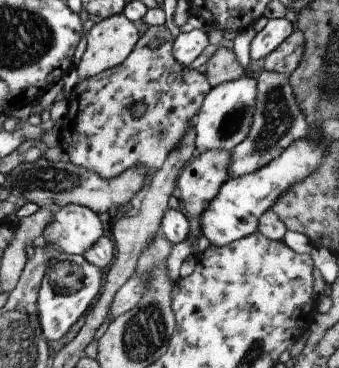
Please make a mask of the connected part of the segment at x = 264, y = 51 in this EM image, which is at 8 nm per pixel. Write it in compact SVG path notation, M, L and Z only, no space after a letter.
M284 17L267 19L266 24L259 32L255 33L249 44L249 58L259 60L265 58L269 52L273 52L291 32L295 25Z

